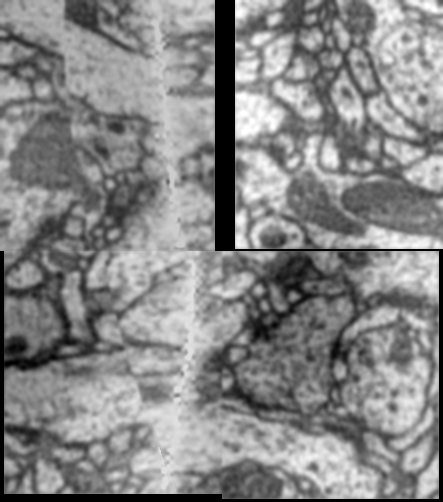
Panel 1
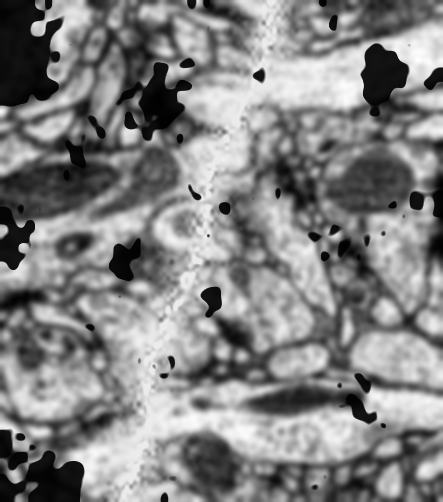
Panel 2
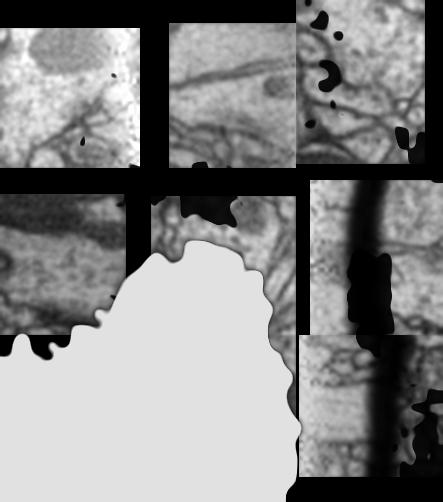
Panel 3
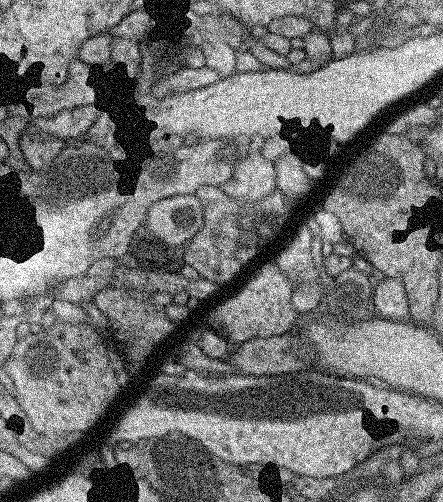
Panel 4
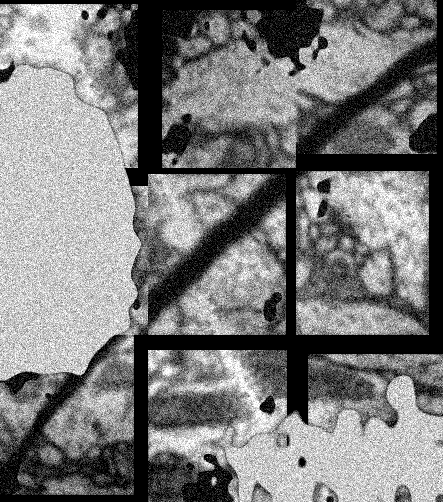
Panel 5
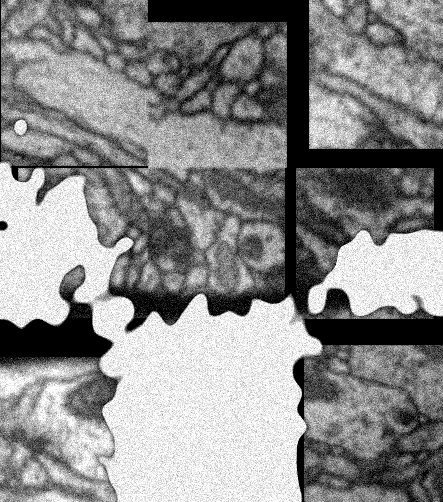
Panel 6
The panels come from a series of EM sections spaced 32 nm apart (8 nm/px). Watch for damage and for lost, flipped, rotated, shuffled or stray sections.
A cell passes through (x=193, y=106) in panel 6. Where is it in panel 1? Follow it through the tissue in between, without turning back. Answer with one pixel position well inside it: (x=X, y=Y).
(x=243, y=74)

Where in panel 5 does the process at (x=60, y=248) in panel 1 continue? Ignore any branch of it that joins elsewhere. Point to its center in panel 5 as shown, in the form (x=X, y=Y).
(x=325, y=244)

